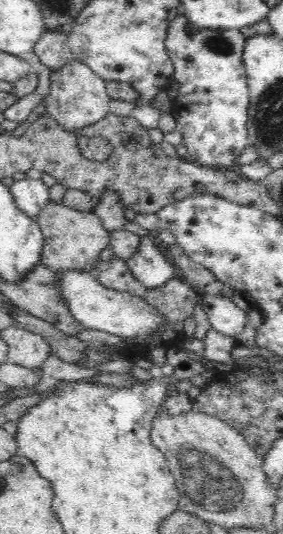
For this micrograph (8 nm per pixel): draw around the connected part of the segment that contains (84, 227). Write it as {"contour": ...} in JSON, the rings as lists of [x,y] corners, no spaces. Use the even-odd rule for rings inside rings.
{"contour":[[[64,203],[46,205],[36,217],[36,221],[40,223],[40,231],[44,235],[40,263],[50,267],[54,273],[68,271],[68,269],[92,271],[98,265],[98,255],[110,243],[110,231],[104,227],[104,221],[100,217],[96,217],[94,213],[72,209]]]}

